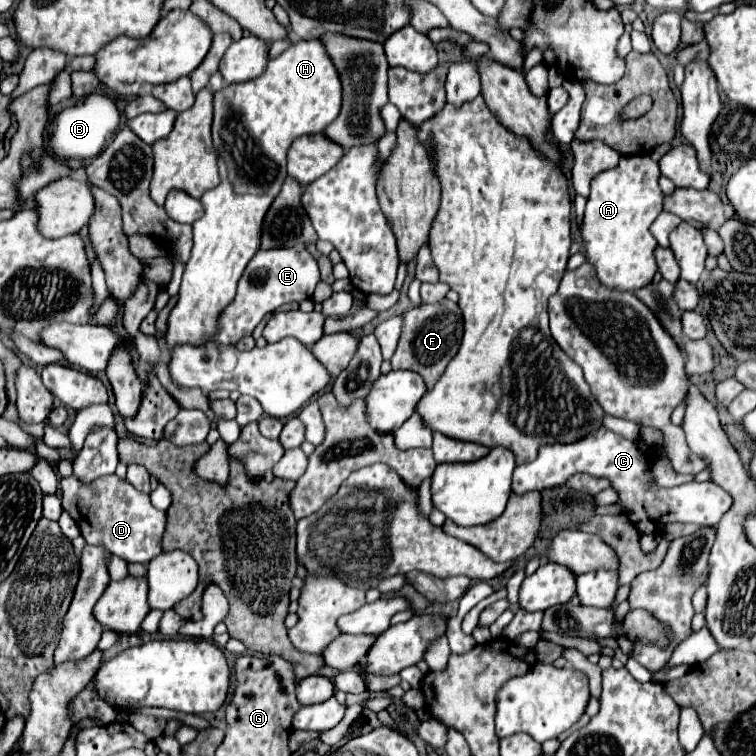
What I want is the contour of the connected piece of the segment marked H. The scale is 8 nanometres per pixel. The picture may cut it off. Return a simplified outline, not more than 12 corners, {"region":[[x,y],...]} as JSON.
{"region":[[296,41],[214,93],[220,185],[200,199],[168,349],[204,345],[260,249],[296,137],[342,109]]}

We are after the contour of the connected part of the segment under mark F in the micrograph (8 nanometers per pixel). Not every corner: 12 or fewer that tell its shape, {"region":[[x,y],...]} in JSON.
{"region":[[442,299],[404,313],[392,369],[432,389],[462,339],[462,311]]}

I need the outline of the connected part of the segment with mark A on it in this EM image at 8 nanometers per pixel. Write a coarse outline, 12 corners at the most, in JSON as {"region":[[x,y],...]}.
{"region":[[658,161],[592,179],[580,235],[610,291],[652,283]]}

